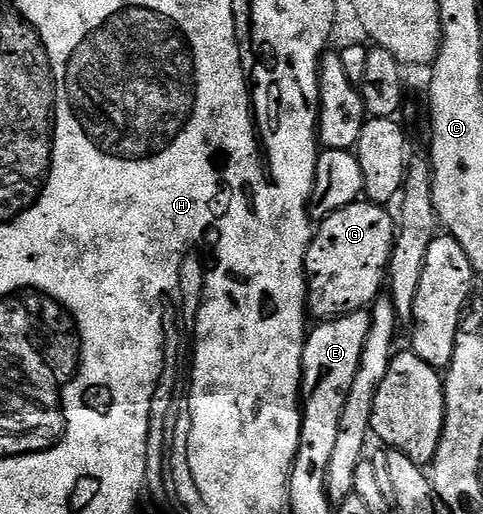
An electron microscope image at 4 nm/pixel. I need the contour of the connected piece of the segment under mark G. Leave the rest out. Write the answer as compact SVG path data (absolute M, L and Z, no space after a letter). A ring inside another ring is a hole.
M357 201L330 213L319 220L312 243L308 246L304 262L304 276L308 278L308 314L317 320L337 319L355 311L371 308L381 296L388 277L388 262L396 240L397 220L387 206L367 201Z

